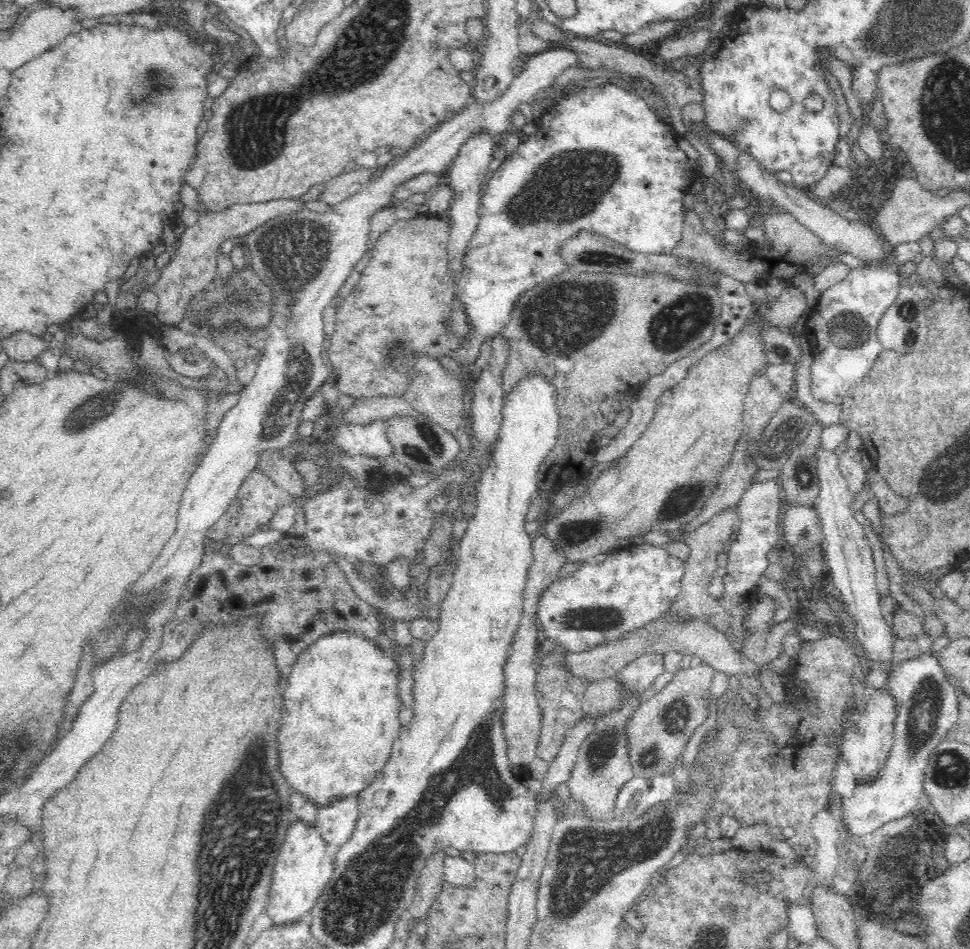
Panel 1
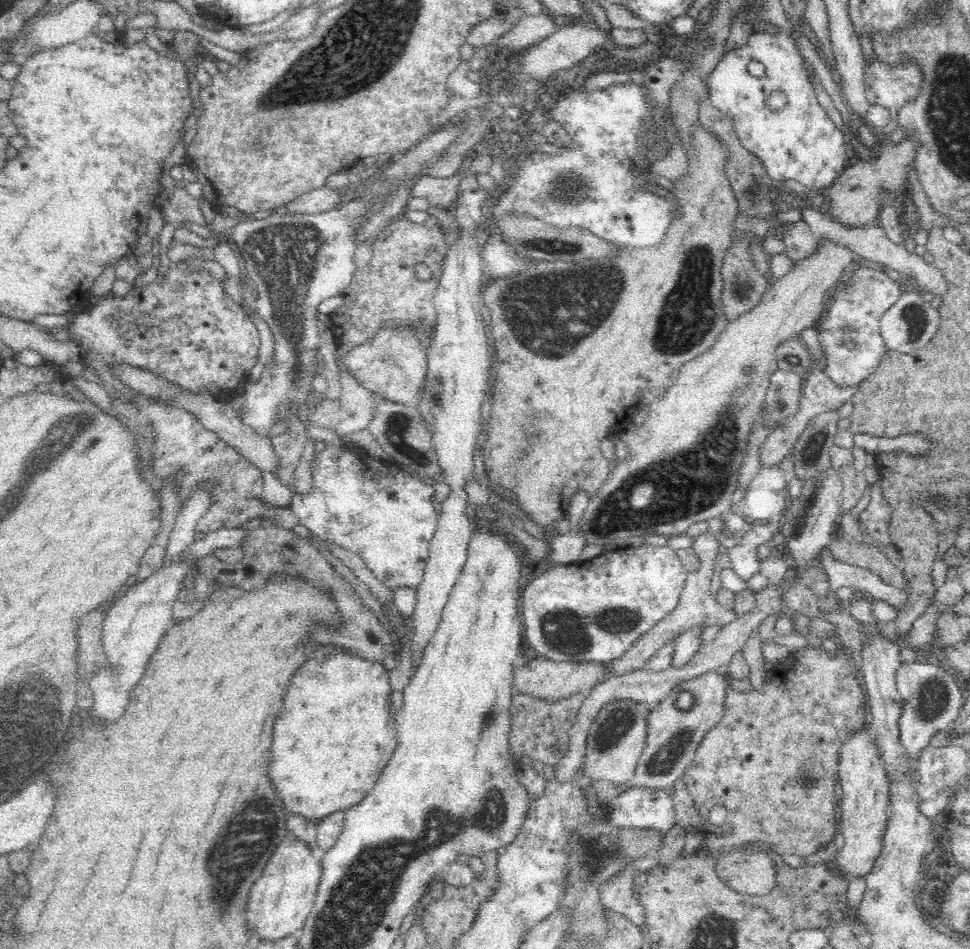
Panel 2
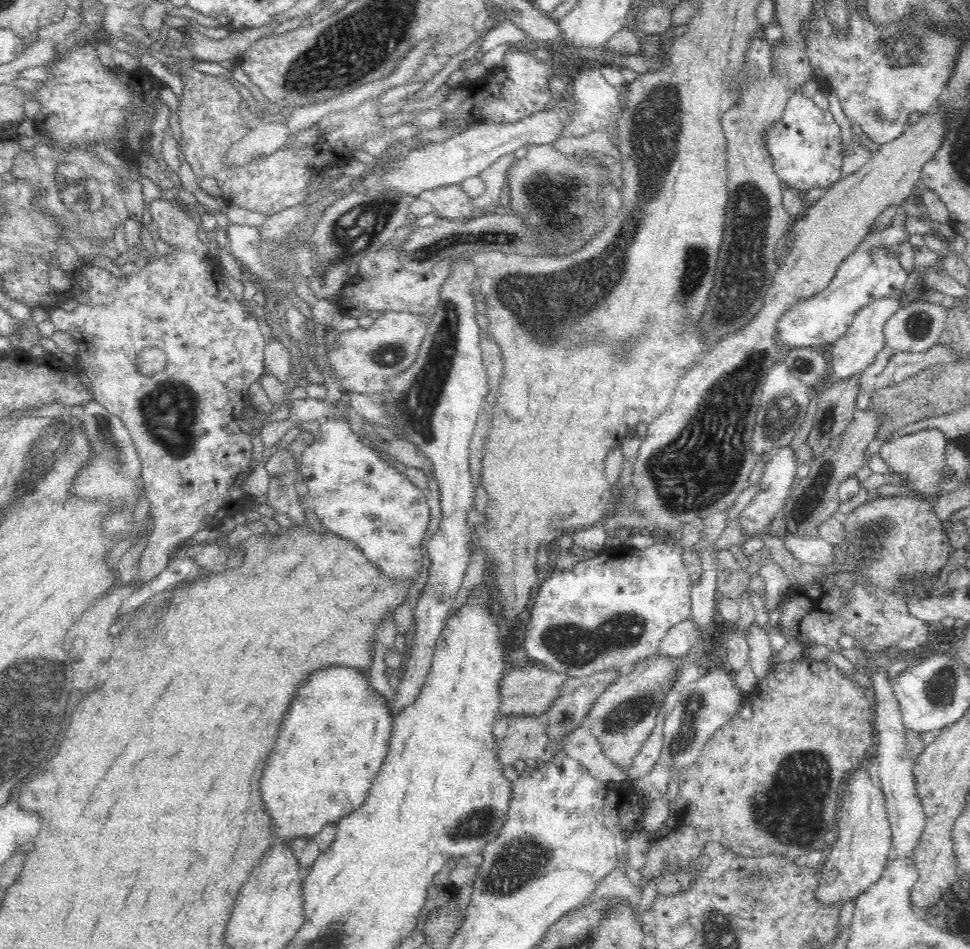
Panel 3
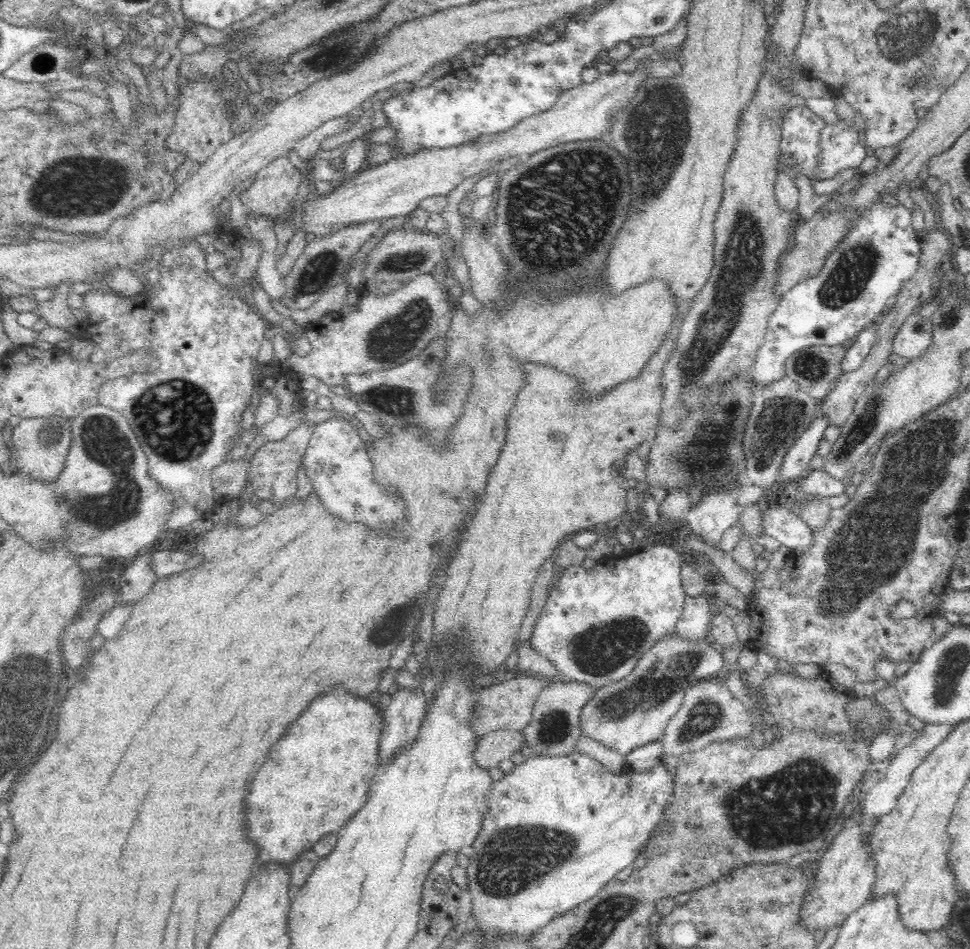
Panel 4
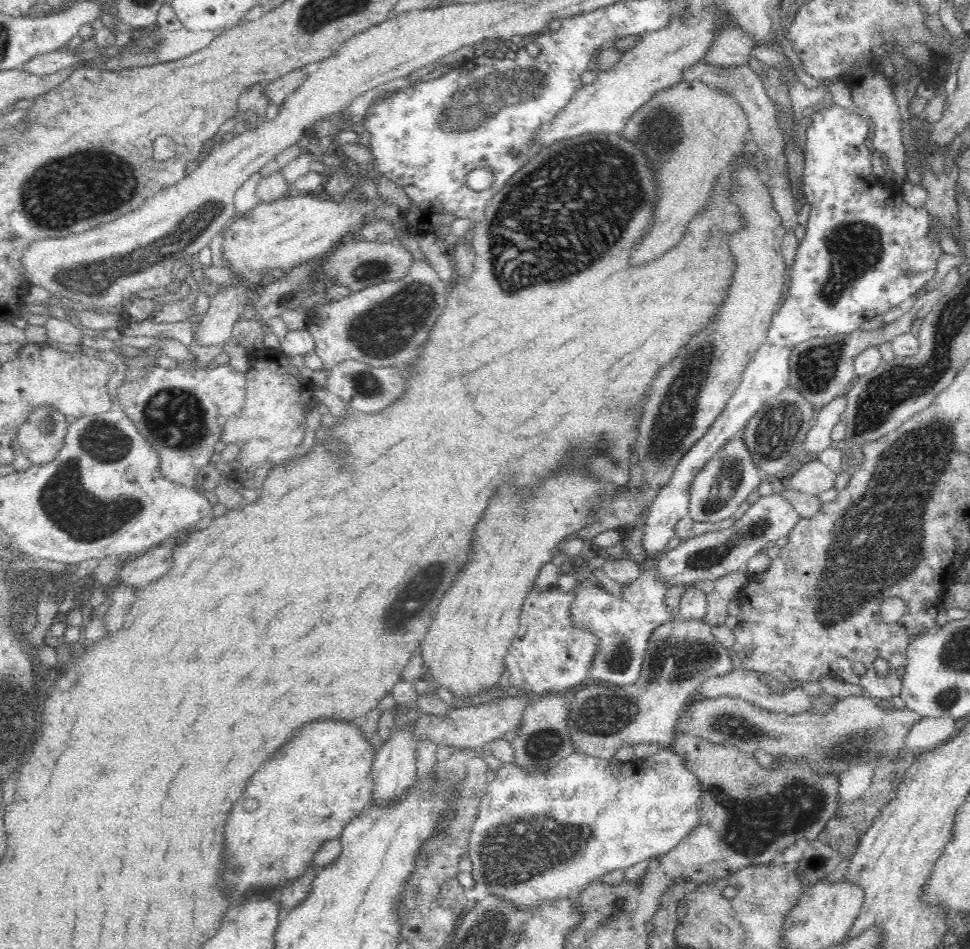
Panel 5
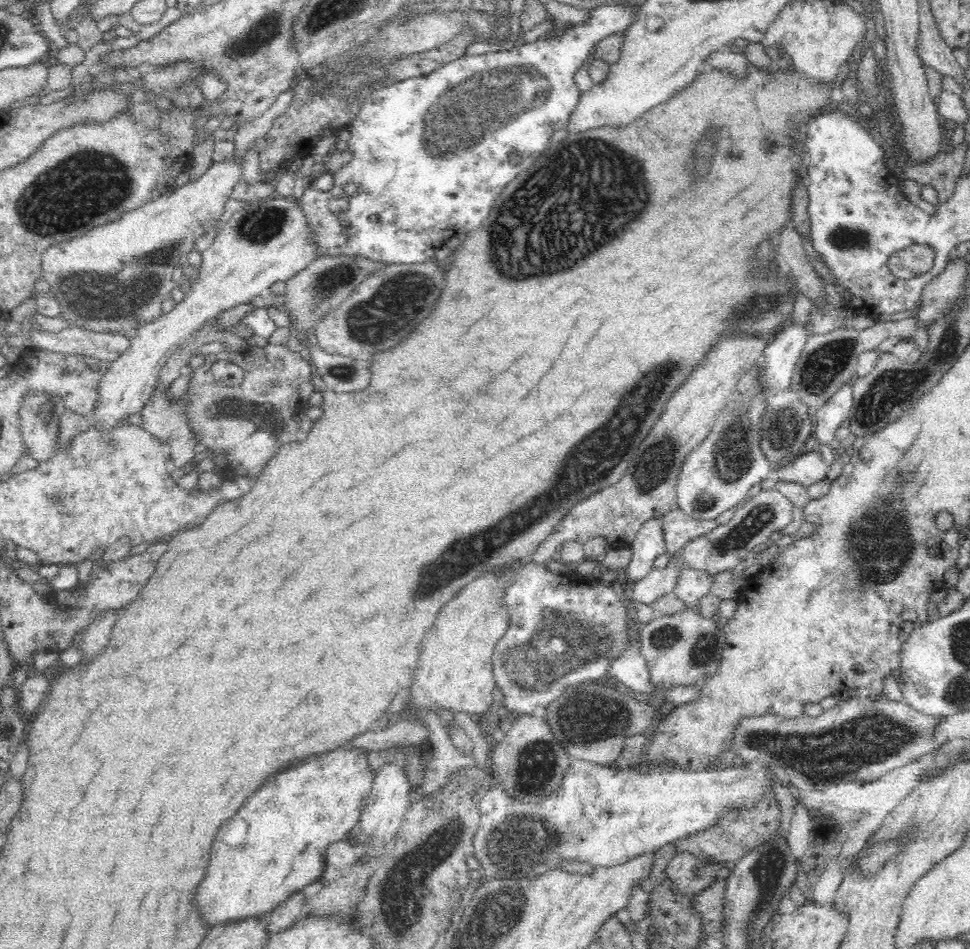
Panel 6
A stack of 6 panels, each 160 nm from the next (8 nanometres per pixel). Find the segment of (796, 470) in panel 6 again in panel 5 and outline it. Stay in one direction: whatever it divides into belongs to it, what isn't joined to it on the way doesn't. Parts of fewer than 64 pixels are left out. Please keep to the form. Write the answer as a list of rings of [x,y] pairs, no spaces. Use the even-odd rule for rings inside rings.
[[[813,459],[794,472],[791,477],[783,478],[782,482],[794,490],[818,497],[822,492],[834,488],[836,474],[822,461]]]

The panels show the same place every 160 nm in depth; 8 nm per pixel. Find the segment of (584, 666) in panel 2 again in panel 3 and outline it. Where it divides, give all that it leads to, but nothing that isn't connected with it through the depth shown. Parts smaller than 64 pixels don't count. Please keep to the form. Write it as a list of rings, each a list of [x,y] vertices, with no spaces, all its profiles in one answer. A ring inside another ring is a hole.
[[[536,662],[518,668],[510,666],[500,680],[500,712],[498,716],[506,715],[542,715],[554,704],[560,696],[560,690],[570,676],[564,672],[544,669]]]

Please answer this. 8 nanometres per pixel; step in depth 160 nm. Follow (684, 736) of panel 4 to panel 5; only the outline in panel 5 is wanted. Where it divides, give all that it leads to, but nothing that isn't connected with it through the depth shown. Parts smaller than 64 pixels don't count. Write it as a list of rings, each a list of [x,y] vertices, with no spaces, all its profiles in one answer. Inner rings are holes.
[[[730,695],[716,698],[694,698],[679,714],[675,734],[694,735],[714,744],[727,743],[740,751],[754,753],[758,749],[784,760],[808,760],[812,768],[822,772],[844,772],[854,764],[869,762],[880,756],[880,764],[892,764],[900,750],[907,750],[904,739],[922,716],[905,707],[895,709],[886,703],[862,695],[844,697],[833,705],[832,712],[791,715],[770,712]]]

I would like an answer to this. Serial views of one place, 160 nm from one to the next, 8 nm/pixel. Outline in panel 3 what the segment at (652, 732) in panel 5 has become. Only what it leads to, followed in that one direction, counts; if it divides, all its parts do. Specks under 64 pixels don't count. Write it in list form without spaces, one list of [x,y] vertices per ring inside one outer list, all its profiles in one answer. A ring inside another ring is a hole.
[[[656,654],[636,663],[632,672],[618,676],[618,680],[610,684],[591,707],[591,712],[586,716],[586,724],[601,744],[604,754],[616,766],[628,771],[634,762],[634,756],[652,734],[656,719],[666,711],[665,697],[683,684],[680,681],[682,672],[677,668],[679,662],[680,657]]]

